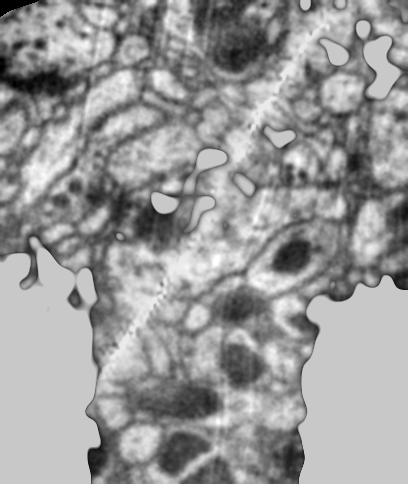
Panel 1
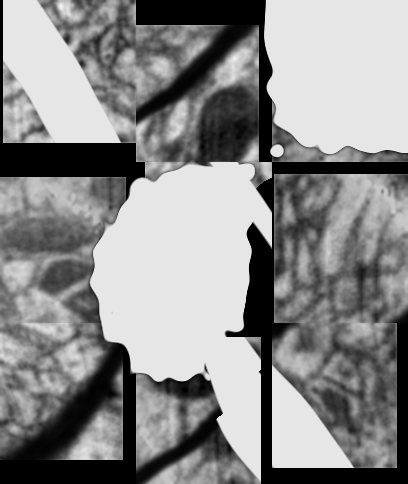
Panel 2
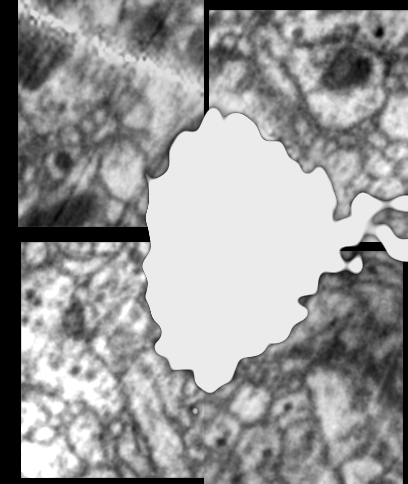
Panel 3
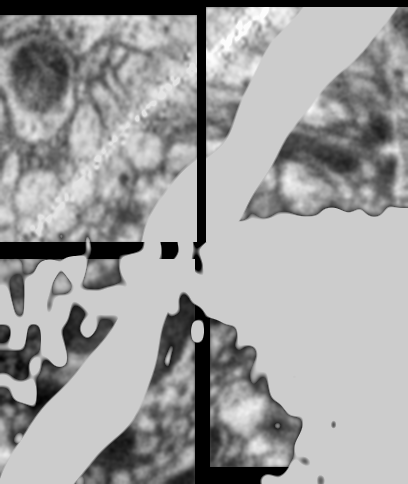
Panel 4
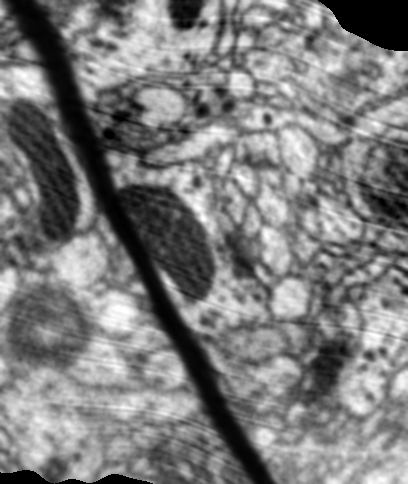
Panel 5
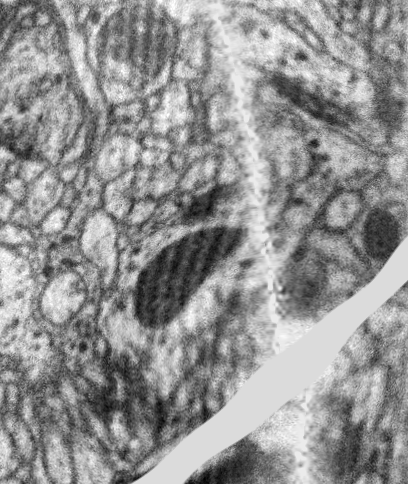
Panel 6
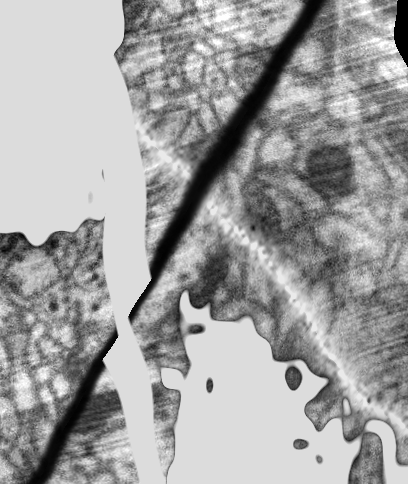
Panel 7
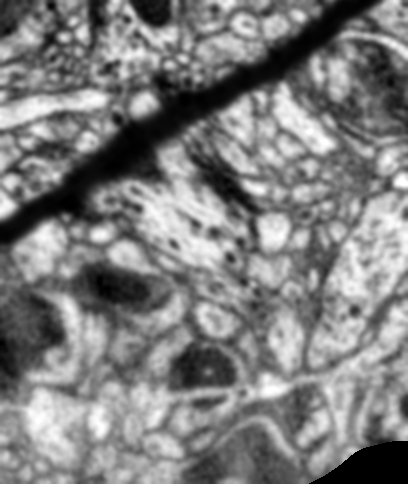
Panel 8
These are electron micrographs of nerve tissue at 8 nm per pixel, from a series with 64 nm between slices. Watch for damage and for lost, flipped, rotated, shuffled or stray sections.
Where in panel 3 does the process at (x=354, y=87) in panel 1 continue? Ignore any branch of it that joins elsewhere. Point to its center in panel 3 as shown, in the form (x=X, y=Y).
(x=401, y=117)

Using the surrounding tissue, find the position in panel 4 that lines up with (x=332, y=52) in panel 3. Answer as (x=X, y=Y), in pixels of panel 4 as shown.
(x=29, y=55)

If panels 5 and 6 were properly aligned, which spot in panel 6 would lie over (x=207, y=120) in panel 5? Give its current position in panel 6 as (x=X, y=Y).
(x=83, y=246)

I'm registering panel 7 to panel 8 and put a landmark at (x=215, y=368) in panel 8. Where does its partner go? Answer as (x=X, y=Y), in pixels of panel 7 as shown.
(x=331, y=162)

